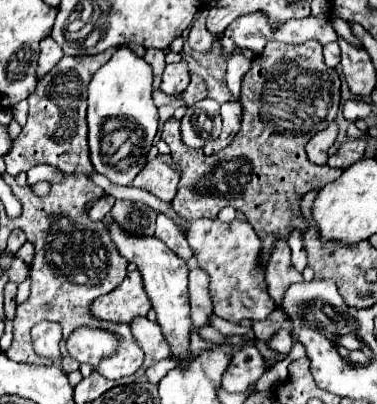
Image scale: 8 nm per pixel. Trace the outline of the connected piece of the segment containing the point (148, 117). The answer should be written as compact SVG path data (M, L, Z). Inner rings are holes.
M121 45L117 47L117 51L113 53L113 57L93 75L91 83L89 83L89 107L87 107L87 125L89 125L89 149L91 149L91 161L95 171L103 173L105 177L109 177L113 183L117 185L131 185L135 173L143 167L143 165L131 165L125 171L119 171L115 167L109 167L103 163L101 159L101 125L107 117L113 115L121 115L127 117L131 121L135 121L139 127L143 127L145 131L145 147L151 145L155 133L157 133L157 107L153 103L151 97L151 81L153 81L153 67L139 57L129 45Z

